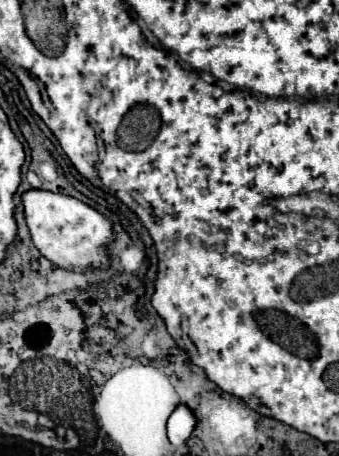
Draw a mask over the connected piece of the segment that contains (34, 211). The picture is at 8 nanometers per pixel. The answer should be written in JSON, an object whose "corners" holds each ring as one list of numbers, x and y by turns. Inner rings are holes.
{"corners":[[36,188,22,194,22,204,32,242,50,262,70,270,84,270,88,266,104,268,108,264,106,246,112,240,114,230,110,220,106,220,100,212,72,196]]}

